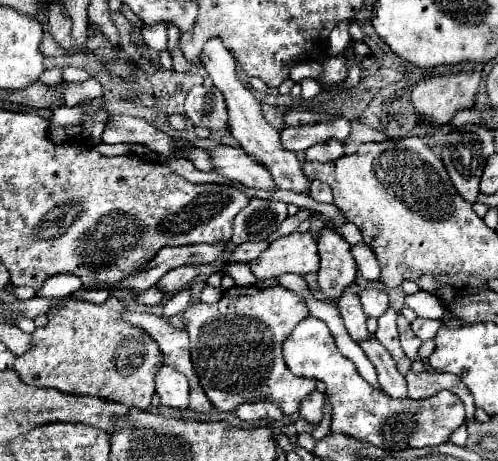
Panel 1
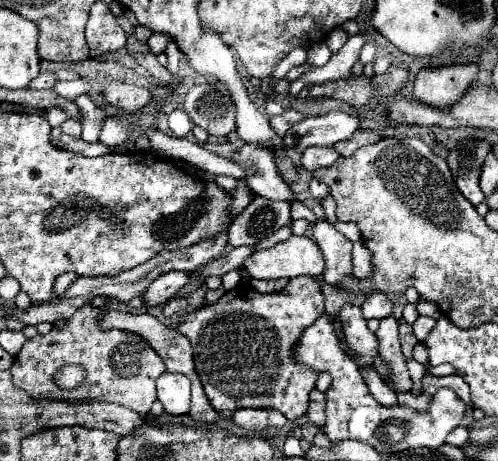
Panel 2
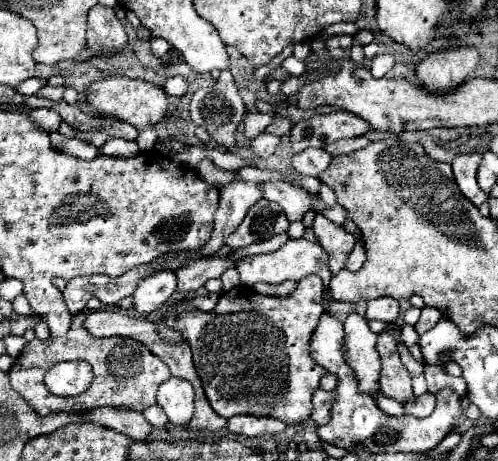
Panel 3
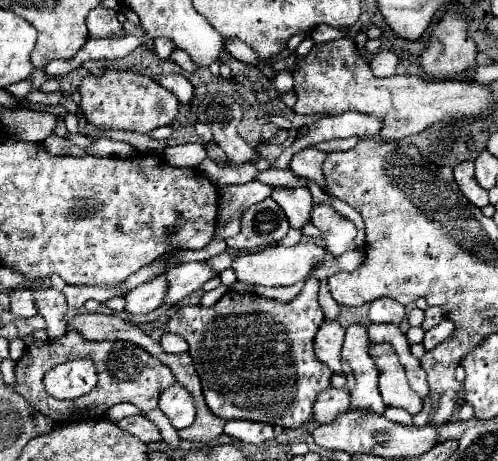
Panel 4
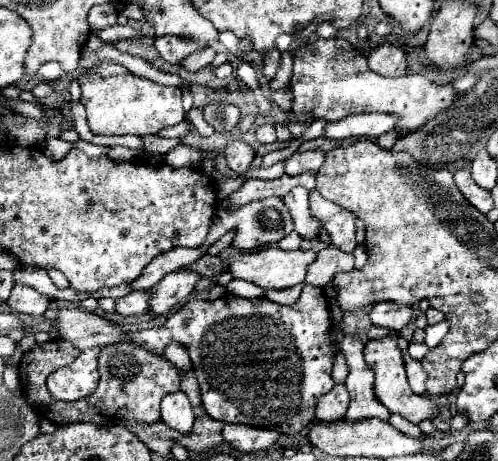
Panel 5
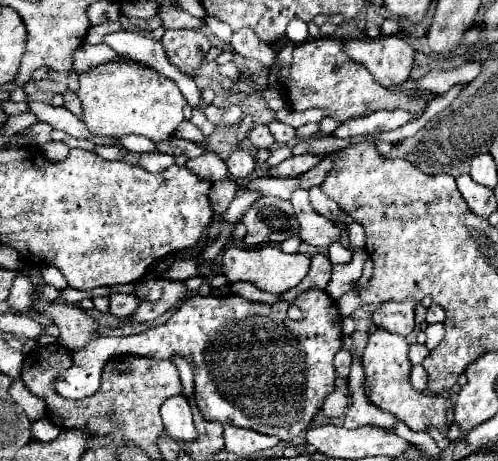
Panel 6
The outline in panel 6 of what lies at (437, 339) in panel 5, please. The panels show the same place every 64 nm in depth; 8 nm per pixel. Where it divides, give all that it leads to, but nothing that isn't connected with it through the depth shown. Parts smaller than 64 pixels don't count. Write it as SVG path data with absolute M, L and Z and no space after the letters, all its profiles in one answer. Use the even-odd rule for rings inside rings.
M428 324L424 332L426 334L426 348L434 350L440 344L440 340L444 338L444 324Z

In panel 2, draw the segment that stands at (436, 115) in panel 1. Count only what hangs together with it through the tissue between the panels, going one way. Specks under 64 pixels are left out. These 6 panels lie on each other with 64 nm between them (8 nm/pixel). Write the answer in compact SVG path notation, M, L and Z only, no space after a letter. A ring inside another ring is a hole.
M452 64L442 68L422 68L414 82L414 100L432 108L450 110L474 86L476 64Z

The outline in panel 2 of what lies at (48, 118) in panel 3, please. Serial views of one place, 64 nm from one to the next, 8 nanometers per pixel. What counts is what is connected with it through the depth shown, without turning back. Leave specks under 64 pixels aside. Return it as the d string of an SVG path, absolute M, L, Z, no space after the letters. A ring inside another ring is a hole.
M48 108L44 116L46 116L50 126L60 126L62 122L66 122L70 118L70 114L66 110L62 110L62 108Z

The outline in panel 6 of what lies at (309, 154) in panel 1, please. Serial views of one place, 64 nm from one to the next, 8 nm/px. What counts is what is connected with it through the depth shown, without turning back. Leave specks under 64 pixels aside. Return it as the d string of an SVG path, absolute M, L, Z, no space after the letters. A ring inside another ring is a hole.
M302 154L302 156L290 156L286 158L284 162L280 162L278 166L270 168L272 176L288 176L288 178L294 178L294 176L300 176L304 174L306 170L318 166L322 160L322 156L316 156L316 154Z

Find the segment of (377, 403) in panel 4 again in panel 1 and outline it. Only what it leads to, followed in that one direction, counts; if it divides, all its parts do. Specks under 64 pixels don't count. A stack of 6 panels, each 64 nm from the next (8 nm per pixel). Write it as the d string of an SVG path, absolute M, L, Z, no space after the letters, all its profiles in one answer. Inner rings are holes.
M346 290L342 294L342 298L338 300L338 308L340 308L340 316L342 316L344 326L346 326L348 334L352 336L352 340L356 340L356 342L366 340L370 334L366 330L366 314L362 310L360 296L352 290Z

